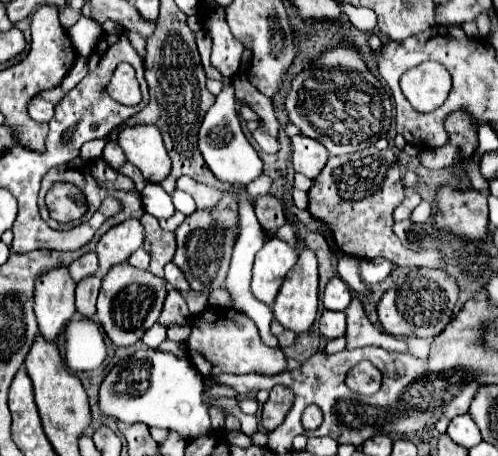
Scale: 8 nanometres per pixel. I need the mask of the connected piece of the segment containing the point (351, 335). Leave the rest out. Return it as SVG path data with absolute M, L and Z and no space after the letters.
M354 298L350 306L344 310L346 312L346 350L354 348L364 348L364 346L380 346L384 350L394 350L394 352L410 352L408 344L402 338L392 338L386 332L378 332L366 318L362 300Z

